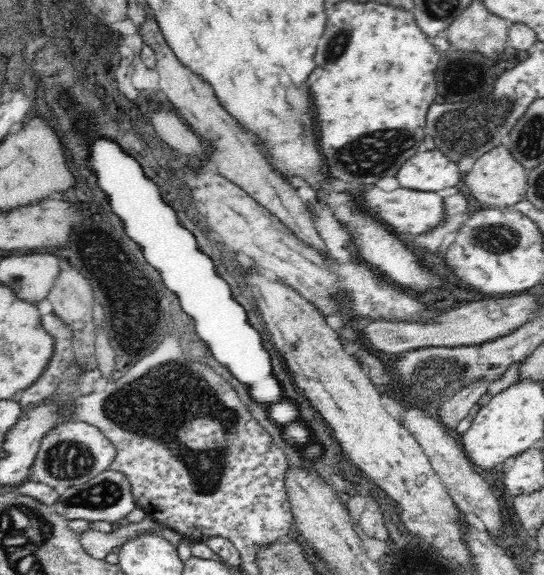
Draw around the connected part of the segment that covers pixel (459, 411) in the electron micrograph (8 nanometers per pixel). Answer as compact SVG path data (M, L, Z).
M475 381L467 388L456 392L452 397L449 397L448 400L443 400L440 406L437 406L440 407L437 412L439 422L443 424L443 427L445 427L447 431L453 432L459 422L468 416L471 408L476 406L479 399L487 394L487 392L487 383Z

